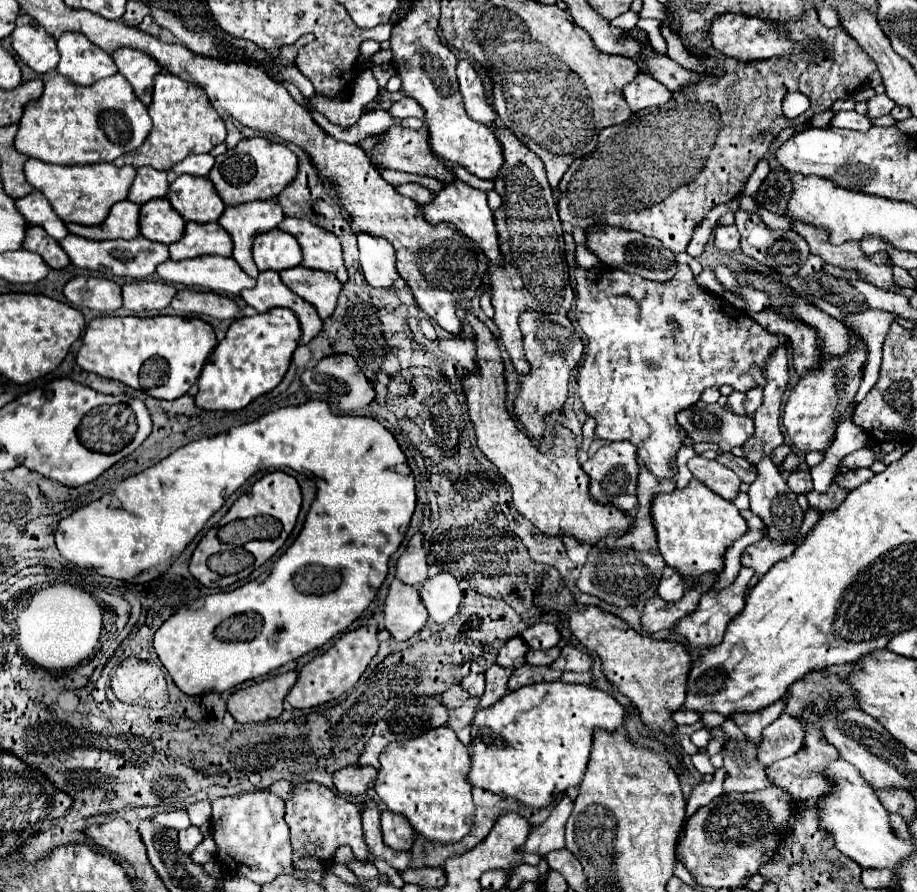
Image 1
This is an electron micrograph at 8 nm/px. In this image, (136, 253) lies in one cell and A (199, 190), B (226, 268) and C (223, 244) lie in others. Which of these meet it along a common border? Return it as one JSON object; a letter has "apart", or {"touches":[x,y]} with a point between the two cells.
{"A":"apart","B":{"touches":[160,263]},"C":{"touches":[168,251]}}

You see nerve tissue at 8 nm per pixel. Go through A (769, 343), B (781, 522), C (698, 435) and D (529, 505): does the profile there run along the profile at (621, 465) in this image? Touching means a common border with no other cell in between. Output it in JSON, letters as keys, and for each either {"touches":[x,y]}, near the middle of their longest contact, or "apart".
{"A":{"touches":[632,443]},"B":"apart","C":"apart","D":{"touches":[597,499]}}

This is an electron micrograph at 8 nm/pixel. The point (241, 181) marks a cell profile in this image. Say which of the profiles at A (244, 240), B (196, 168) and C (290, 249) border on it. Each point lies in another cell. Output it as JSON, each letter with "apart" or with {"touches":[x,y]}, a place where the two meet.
{"A":{"touches":[250,202]},"B":{"touches":[212,167]},"C":"apart"}

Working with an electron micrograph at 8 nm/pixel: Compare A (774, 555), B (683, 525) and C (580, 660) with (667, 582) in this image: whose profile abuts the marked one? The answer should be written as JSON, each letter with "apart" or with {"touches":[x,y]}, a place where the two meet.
{"A":"apart","B":{"touches":[678,571]},"C":"apart"}

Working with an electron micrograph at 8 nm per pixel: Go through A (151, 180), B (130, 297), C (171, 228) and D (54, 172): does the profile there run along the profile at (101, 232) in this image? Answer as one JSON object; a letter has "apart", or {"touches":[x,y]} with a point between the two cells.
{"A":{"touches":[133,201]},"B":"apart","C":{"touches":[138,220]},"D":{"touches":[101,221]}}

